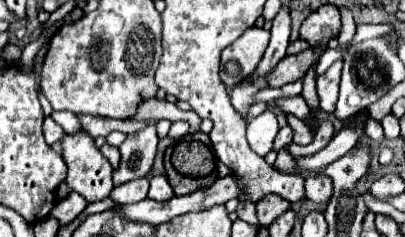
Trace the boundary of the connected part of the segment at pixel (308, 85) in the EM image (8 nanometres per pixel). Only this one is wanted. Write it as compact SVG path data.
M311 65L311 67L307 69L307 73L305 73L305 77L301 79L301 81L303 81L303 91L301 91L301 95L305 97L305 101L307 101L307 105L309 105L311 109L319 109L317 91L315 91L315 79L317 79L315 67L317 67L317 65Z

